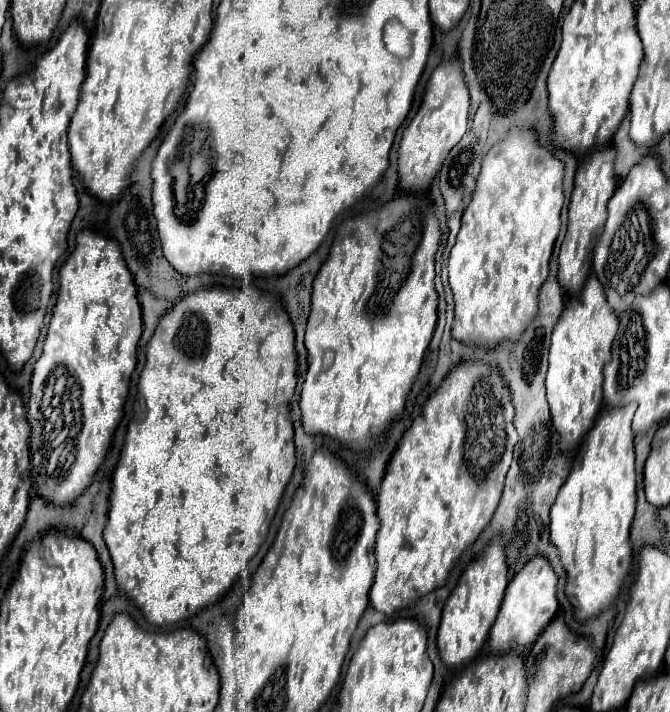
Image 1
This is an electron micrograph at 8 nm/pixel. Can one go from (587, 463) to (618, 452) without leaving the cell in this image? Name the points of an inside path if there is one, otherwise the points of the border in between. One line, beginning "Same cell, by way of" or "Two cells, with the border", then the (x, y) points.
Same cell, by way of (609, 463)

